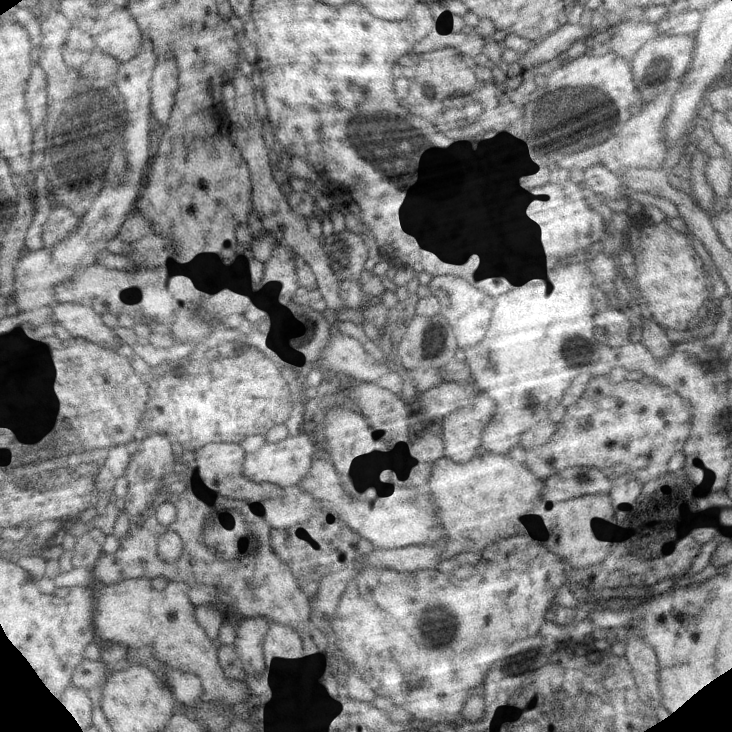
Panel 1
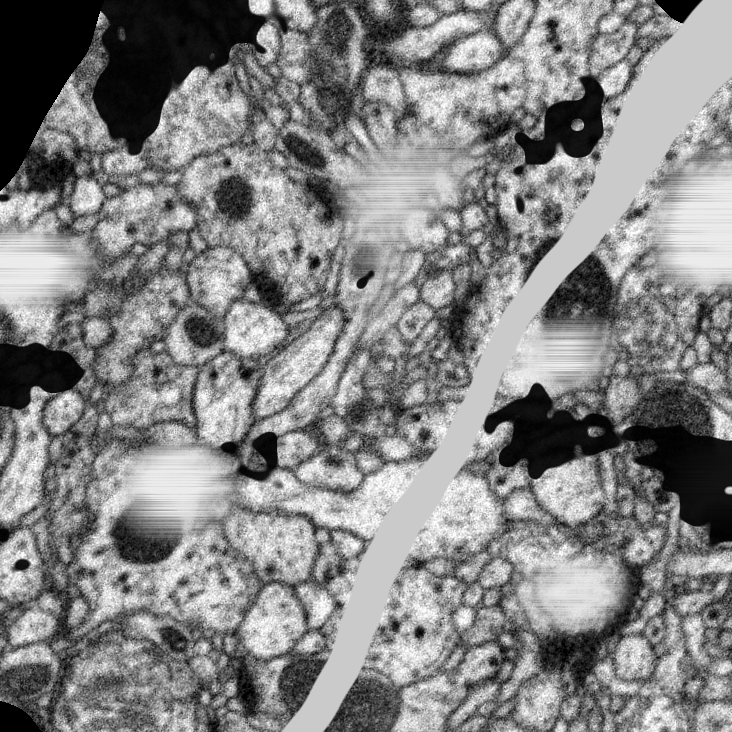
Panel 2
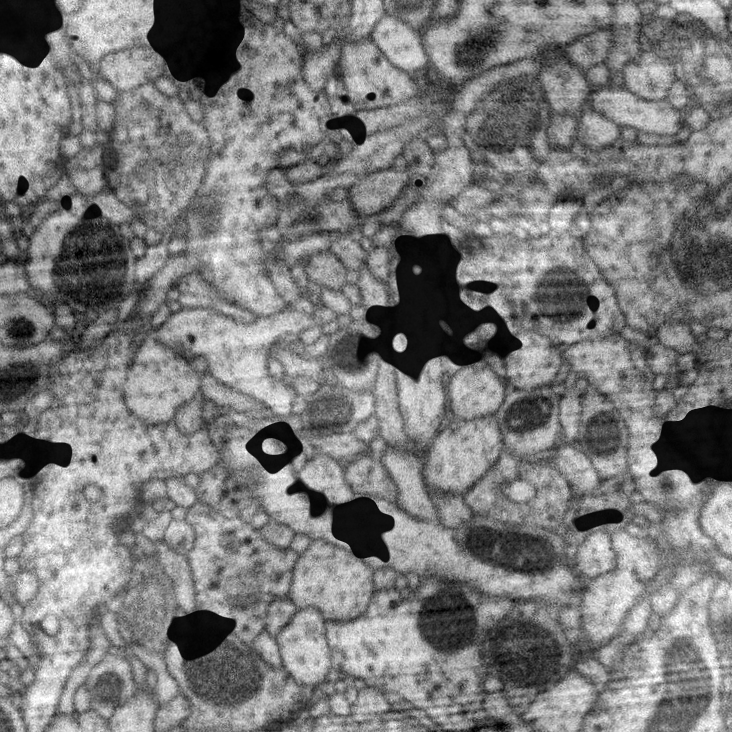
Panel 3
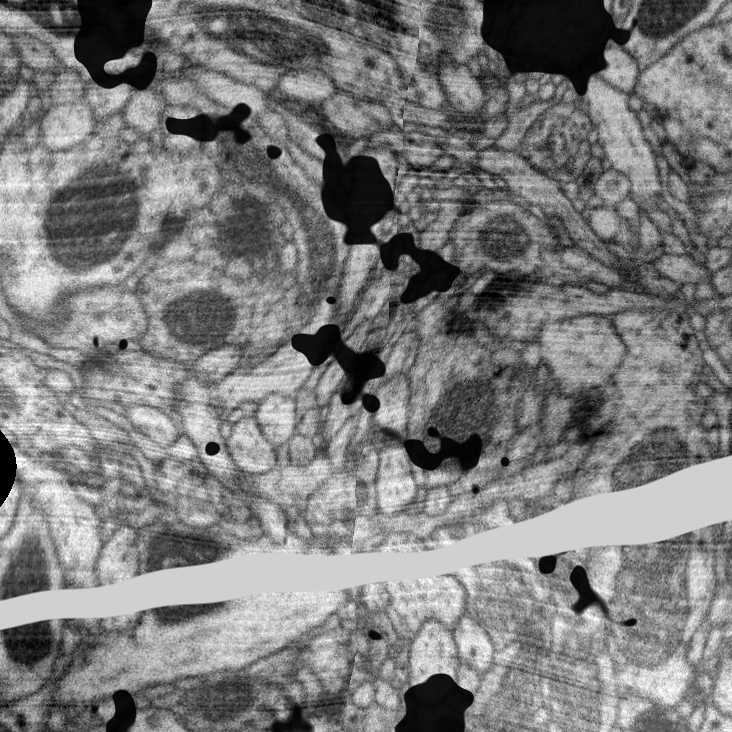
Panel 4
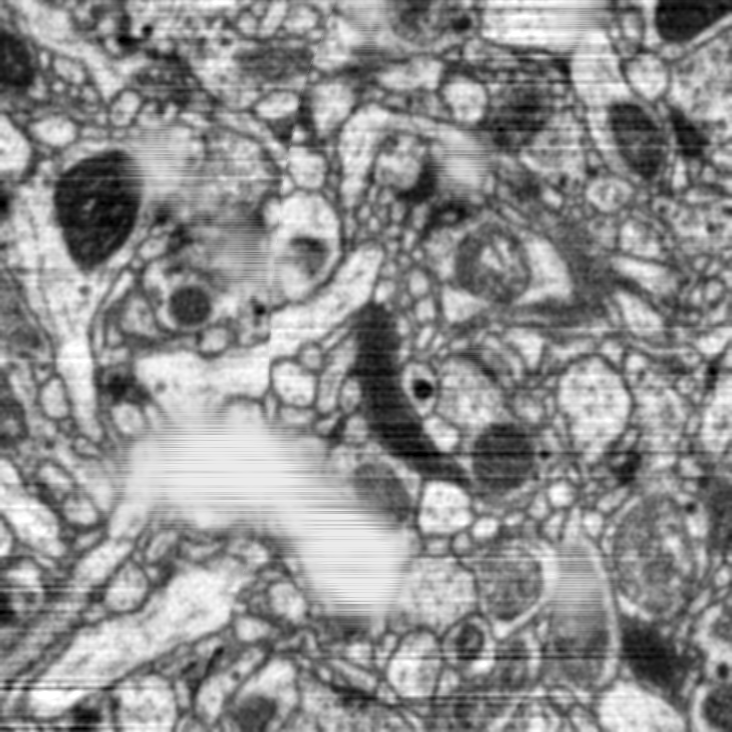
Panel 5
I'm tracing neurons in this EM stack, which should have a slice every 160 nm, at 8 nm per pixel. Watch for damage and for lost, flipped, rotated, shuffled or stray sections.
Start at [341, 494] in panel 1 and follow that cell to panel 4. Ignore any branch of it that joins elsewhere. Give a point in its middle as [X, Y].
[248, 446]

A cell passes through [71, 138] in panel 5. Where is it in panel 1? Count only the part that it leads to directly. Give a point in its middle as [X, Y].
[37, 274]

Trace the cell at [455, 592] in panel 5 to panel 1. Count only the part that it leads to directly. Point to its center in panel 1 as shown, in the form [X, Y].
[480, 500]

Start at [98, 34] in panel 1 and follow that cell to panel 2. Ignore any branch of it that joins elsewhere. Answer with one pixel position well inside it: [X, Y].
[513, 16]

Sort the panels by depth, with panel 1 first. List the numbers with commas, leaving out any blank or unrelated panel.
1, 2, 3, 4, 5

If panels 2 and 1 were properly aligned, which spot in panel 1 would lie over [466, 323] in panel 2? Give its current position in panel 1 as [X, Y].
[391, 251]

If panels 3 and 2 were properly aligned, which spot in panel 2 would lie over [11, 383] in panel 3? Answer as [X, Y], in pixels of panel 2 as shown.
[691, 563]

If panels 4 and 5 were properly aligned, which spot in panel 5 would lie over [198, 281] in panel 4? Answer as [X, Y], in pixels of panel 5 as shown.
[187, 268]

